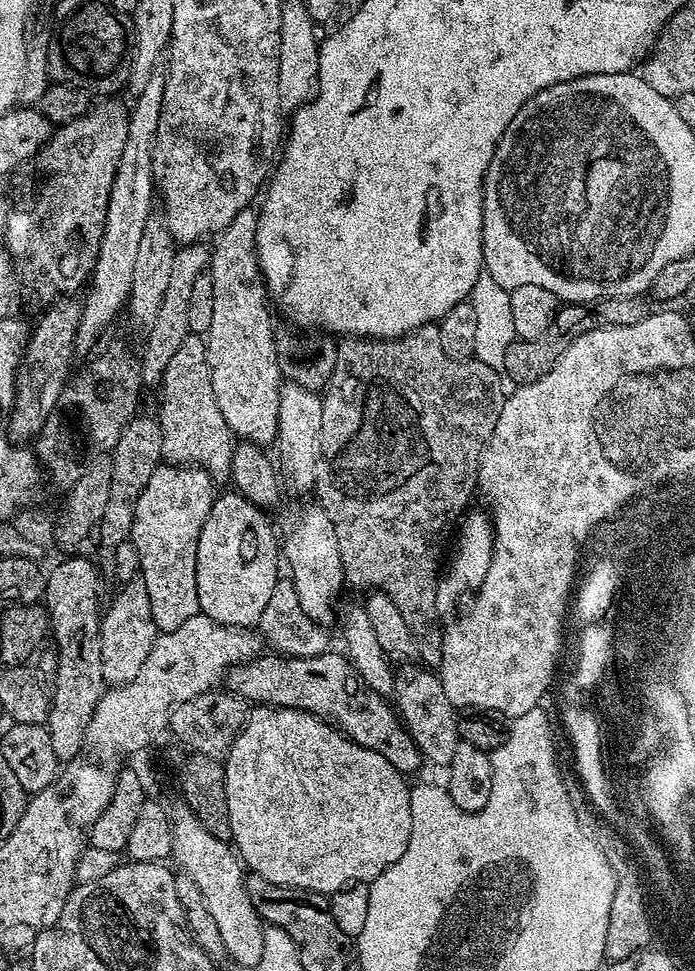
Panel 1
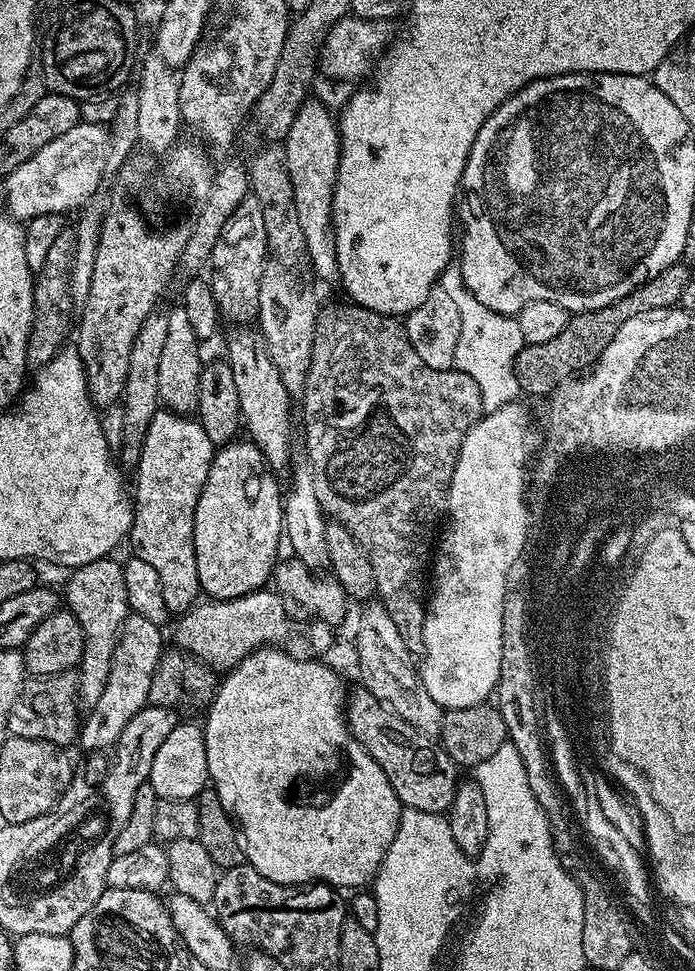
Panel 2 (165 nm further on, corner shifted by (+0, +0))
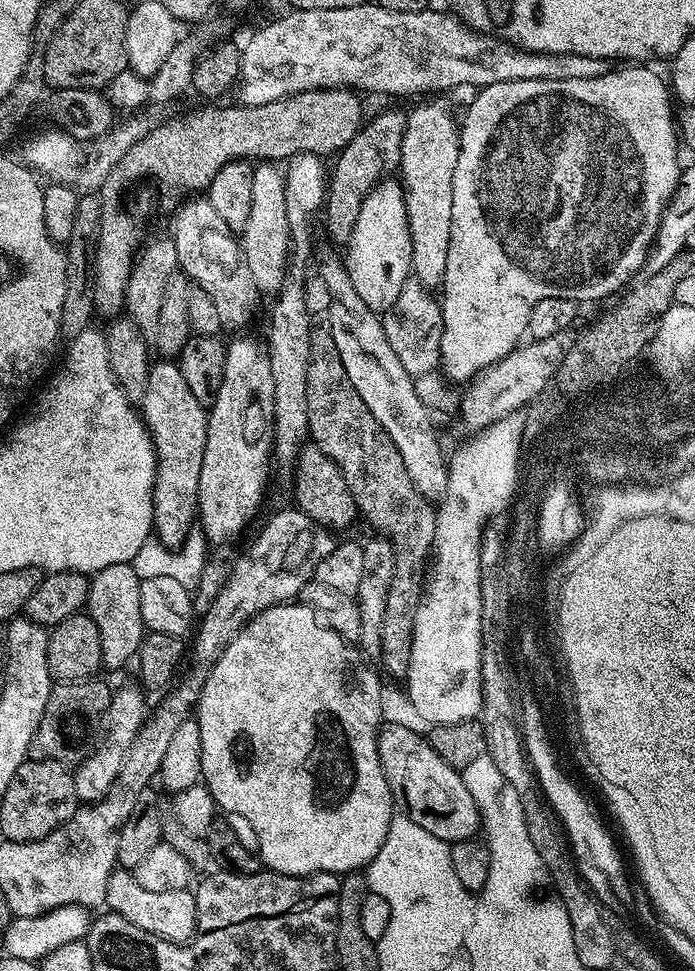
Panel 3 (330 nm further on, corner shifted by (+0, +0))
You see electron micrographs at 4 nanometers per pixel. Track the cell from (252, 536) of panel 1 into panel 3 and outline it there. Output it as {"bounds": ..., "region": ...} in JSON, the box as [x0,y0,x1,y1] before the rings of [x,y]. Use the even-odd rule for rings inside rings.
{"bounds":[198,336,274,545],"region":[[[252,336],[228,340],[222,386],[208,412],[206,450],[202,454],[202,474],[198,474],[198,522],[209,545],[228,544],[236,539],[260,512],[268,488],[268,467],[274,464],[272,415],[274,414],[274,374],[270,374],[267,347]]]}

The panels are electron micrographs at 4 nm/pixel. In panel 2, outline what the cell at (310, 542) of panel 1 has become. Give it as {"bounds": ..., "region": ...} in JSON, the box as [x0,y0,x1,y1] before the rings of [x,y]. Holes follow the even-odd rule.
{"bounds":[226,326,293,470],"region":[[[244,326],[228,340],[226,359],[230,374],[234,374],[234,386],[238,386],[240,414],[250,435],[251,443],[262,450],[268,467],[273,470],[287,469],[292,456],[292,406],[293,397],[282,386],[282,374],[270,358],[264,345],[264,337],[255,327]],[[292,456],[292,457],[291,457]],[[289,459],[289,460],[288,460]]]}

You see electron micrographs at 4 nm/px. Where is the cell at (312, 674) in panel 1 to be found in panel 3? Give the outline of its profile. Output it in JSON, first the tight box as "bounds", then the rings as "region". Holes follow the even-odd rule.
{"bounds":[376,723,482,842],"region":[[[385,723],[376,741],[384,767],[384,777],[392,791],[395,807],[410,817],[422,830],[445,842],[470,840],[482,825],[482,808],[472,797],[468,784],[457,769],[448,765],[433,750],[429,741],[404,724]]]}

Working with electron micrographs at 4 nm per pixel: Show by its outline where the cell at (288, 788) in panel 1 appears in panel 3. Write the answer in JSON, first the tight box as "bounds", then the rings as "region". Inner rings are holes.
{"bounds":[194,602,394,876],"region":[[[285,602],[283,604],[273,604],[272,607],[265,610],[265,612],[260,612],[256,616],[252,617],[252,619],[245,624],[243,630],[236,635],[234,642],[230,642],[226,646],[226,650],[222,654],[222,658],[218,658],[218,662],[215,666],[208,670],[208,677],[204,683],[204,688],[200,691],[200,702],[194,709],[195,722],[201,728],[202,783],[205,788],[210,790],[210,794],[214,798],[217,809],[219,809],[221,813],[231,814],[233,817],[241,816],[241,818],[244,819],[250,827],[252,827],[252,832],[256,835],[256,844],[260,847],[260,852],[258,851],[259,859],[263,861],[263,863],[273,872],[290,876],[310,876],[313,872],[335,872],[337,874],[355,872],[371,864],[372,859],[378,854],[378,850],[382,846],[382,842],[386,842],[388,831],[390,830],[390,822],[392,821],[394,815],[394,801],[390,786],[384,777],[384,767],[380,761],[380,755],[378,754],[378,742],[376,741],[377,735],[382,727],[382,719],[380,720],[380,680],[376,677],[375,670],[367,663],[371,664],[366,659],[364,653],[360,651],[359,647],[357,647],[355,643],[343,640],[343,638],[340,637],[339,632],[329,628],[312,605],[305,604],[303,602]]]}

